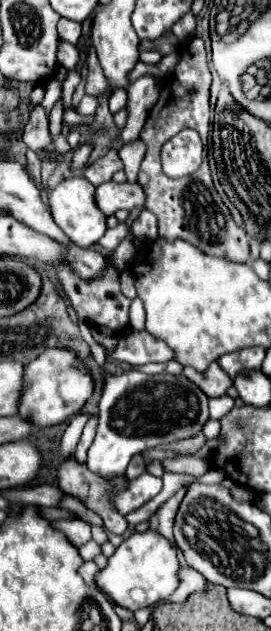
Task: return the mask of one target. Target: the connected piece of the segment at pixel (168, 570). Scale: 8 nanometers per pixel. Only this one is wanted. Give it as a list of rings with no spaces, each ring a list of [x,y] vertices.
[[[158,531],[132,533],[108,559],[108,565],[96,575],[98,587],[110,595],[110,599],[130,611],[150,607],[160,599],[172,595],[180,585],[180,559],[174,541],[168,541]]]

